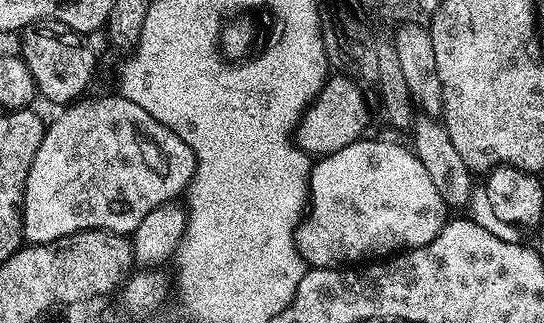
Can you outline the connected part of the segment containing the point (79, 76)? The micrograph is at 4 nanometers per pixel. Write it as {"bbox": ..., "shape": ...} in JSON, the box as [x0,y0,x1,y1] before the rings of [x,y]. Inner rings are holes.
{"bbox":[20,20,94,107],"shape":[[[51,20],[33,22],[22,29],[22,50],[20,56],[26,62],[28,71],[34,80],[34,88],[58,107],[74,103],[94,77],[94,53],[85,45],[83,34],[75,33],[64,23]]]}

